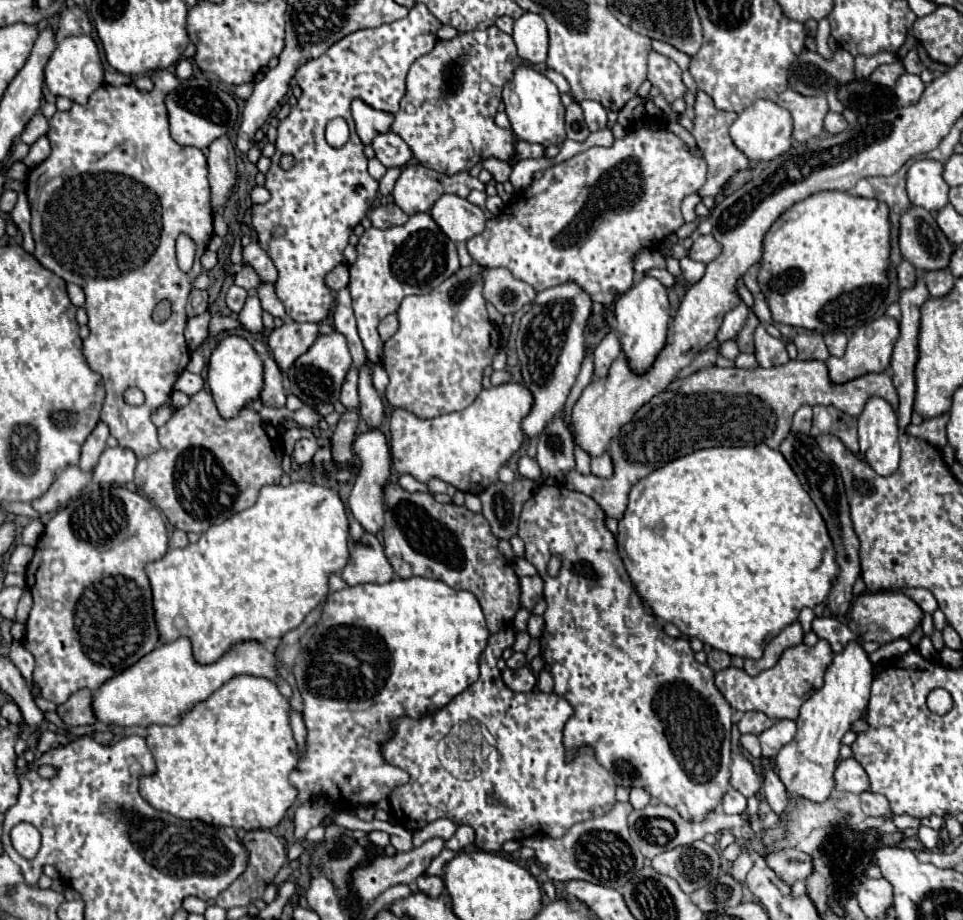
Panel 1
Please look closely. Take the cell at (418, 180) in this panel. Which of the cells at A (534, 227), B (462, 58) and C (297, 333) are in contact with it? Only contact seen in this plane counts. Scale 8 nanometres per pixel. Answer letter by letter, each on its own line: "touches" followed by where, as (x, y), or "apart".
A: apart
B: touches (438, 171)
C: apart

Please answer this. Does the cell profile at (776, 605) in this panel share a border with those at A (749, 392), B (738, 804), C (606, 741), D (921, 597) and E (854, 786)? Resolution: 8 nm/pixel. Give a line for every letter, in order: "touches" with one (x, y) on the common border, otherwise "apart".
A: touches (689, 454)
B: apart
C: touches (626, 571)
D: apart
E: apart

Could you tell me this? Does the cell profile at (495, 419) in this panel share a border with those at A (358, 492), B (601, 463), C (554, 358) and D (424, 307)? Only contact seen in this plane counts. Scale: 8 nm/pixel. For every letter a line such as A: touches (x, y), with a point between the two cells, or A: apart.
A: touches (389, 449)
B: apart
C: touches (528, 411)
D: touches (439, 414)

